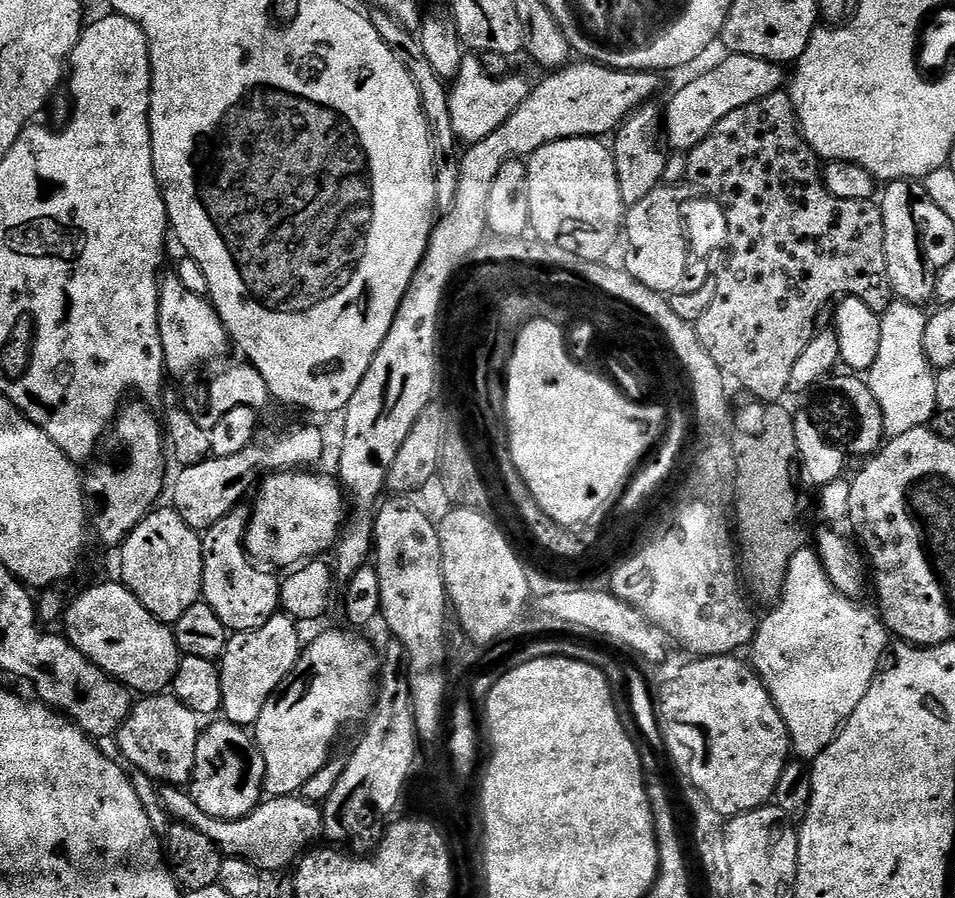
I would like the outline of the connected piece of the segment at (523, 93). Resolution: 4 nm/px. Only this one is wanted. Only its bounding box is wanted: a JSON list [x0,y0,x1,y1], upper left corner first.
[448,55,530,146]

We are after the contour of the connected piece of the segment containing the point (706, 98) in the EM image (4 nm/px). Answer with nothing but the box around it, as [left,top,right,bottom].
[666,55,786,154]

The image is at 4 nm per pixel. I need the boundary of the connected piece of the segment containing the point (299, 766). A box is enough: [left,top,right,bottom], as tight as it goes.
[254,628,381,797]

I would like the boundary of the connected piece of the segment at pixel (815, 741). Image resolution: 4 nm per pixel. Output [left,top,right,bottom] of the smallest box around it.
[750,550,890,762]

